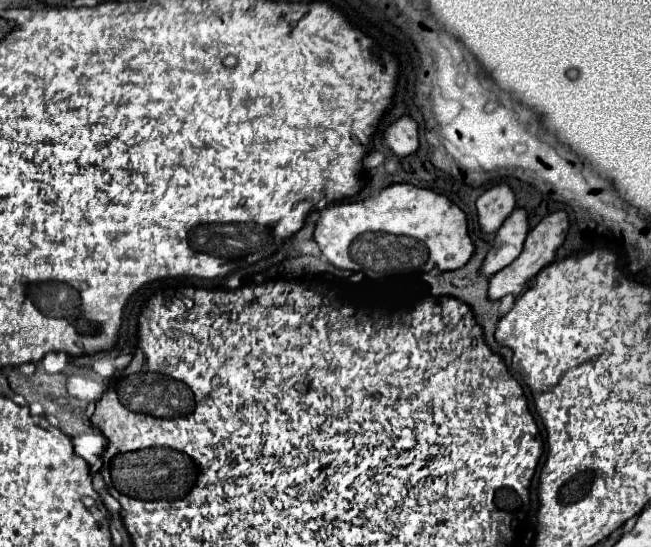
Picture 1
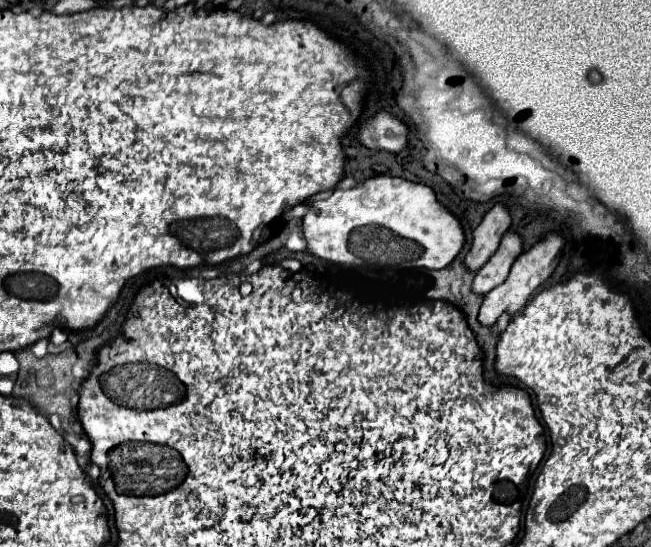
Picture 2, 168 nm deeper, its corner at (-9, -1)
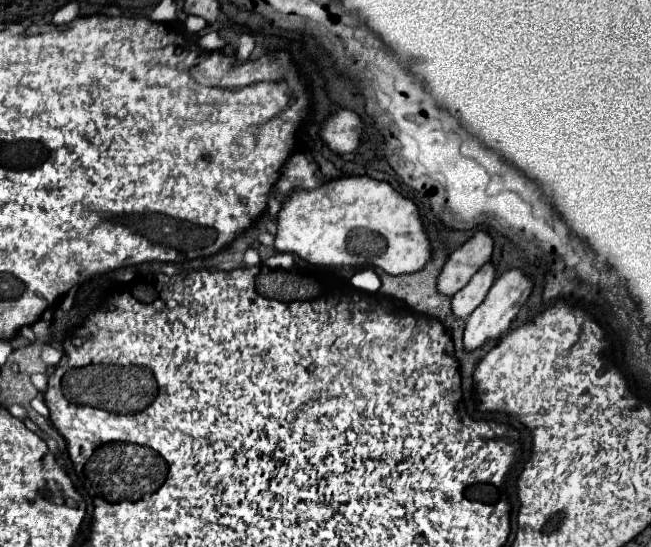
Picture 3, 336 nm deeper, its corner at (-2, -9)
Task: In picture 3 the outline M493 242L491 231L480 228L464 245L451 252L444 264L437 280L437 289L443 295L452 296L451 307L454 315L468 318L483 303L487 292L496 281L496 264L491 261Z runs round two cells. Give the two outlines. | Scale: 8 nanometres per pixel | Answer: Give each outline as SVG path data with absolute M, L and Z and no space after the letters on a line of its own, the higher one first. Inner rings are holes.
M480 228L464 245L451 252L437 280L439 292L452 296L463 289L492 260L493 242L491 231Z
M490 261L483 265L463 289L452 295L453 314L468 318L475 311L475 308L483 303L487 292L496 281L496 276L496 264L494 262Z

